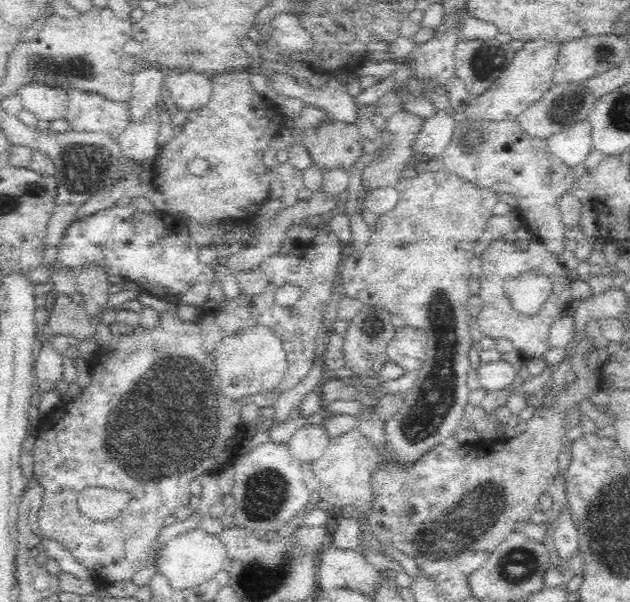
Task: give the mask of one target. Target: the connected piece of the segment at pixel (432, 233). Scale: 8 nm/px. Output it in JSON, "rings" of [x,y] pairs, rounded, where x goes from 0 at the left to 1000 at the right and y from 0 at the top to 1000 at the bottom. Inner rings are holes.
{"rings":[[[706,279],[668,286],[656,296],[637,294],[625,311],[632,319],[627,342],[617,352],[598,359],[586,402],[541,439],[538,462],[544,492],[571,498],[578,507],[610,512],[622,523],[638,527],[643,542],[676,555],[676,591],[663,615],[663,630],[656,645],[641,653],[640,674],[611,708],[621,764],[633,777],[649,777],[733,711],[744,654],[740,633],[751,615],[743,585],[754,570],[748,551],[754,542],[741,508],[748,493],[743,477],[748,452],[743,440],[752,425],[748,419],[754,402],[763,392],[773,365],[783,359],[781,349],[789,336],[795,336],[795,327]]]}

